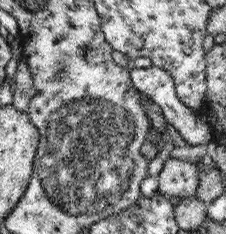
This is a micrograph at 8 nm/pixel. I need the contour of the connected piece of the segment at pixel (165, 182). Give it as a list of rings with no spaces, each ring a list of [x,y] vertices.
[[[168,157],[157,175],[157,189],[165,198],[196,198],[198,174],[195,164]]]

